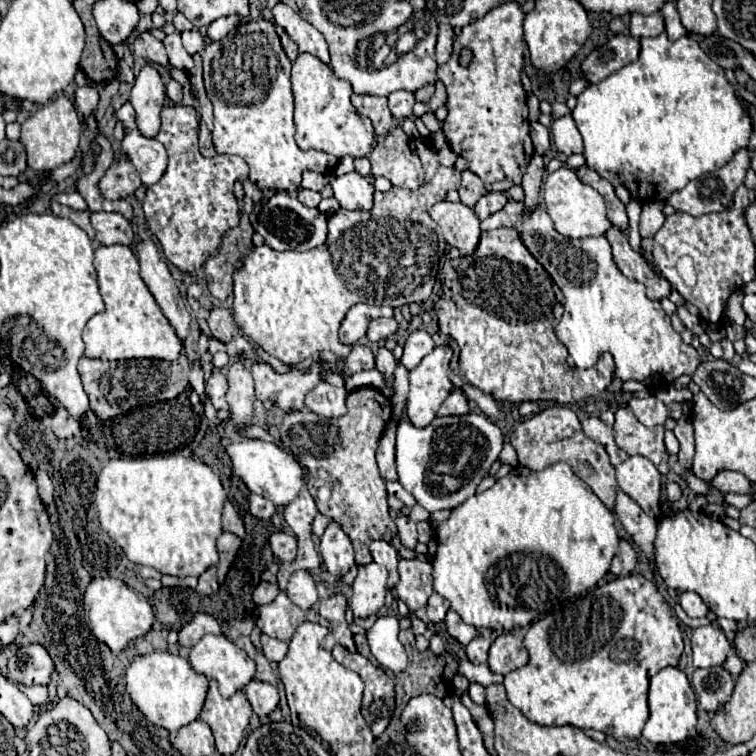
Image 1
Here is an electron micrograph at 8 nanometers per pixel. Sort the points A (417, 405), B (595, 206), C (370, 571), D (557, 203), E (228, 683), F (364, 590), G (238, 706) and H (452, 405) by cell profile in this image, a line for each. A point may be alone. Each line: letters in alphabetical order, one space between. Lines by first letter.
A
B D
C F
E
G
H

